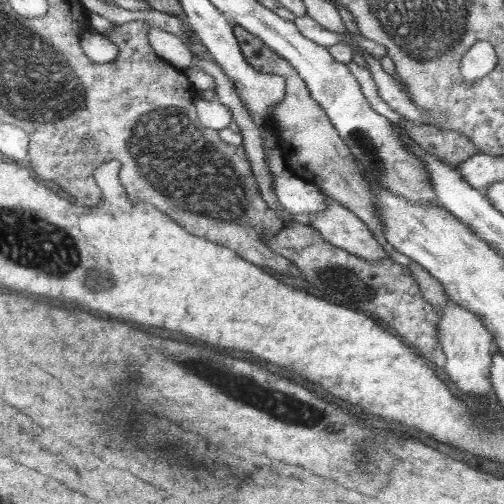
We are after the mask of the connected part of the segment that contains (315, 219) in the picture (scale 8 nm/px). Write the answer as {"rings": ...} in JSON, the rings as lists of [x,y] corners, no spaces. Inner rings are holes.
{"rings":[[[329,195],[325,198],[325,203],[327,205],[324,210],[310,214],[309,218],[311,225],[324,237],[326,242],[342,248],[342,250],[347,250],[350,254],[359,256],[364,260],[382,260],[388,257],[386,251],[368,230],[366,224],[353,212],[350,212],[350,209],[342,206],[337,200],[330,198]]]}

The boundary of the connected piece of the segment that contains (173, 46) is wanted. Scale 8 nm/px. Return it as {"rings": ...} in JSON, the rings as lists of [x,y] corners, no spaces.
{"rings":[[[153,24],[147,25],[149,26],[148,38],[150,44],[159,57],[180,70],[184,70],[193,64],[193,52],[190,52],[187,44],[180,37],[160,30]]]}

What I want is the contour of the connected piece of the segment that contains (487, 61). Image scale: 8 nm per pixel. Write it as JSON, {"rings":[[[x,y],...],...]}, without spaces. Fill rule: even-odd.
{"rings":[[[476,41],[462,57],[460,70],[468,82],[484,78],[497,65],[497,54],[487,41]]]}

